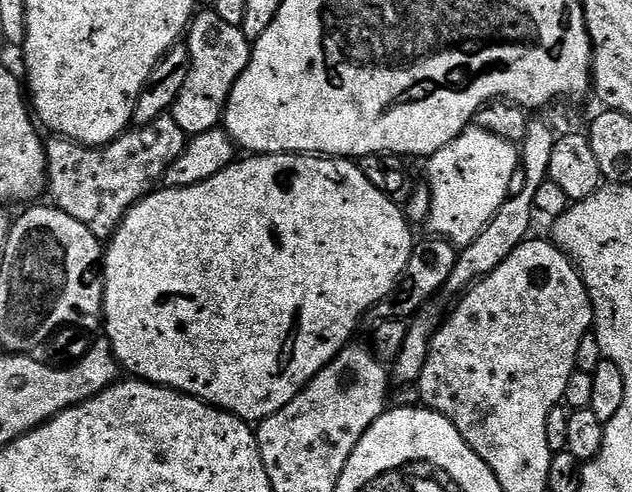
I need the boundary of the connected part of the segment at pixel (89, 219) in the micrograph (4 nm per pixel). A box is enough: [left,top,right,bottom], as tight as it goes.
[44,115,188,239]

